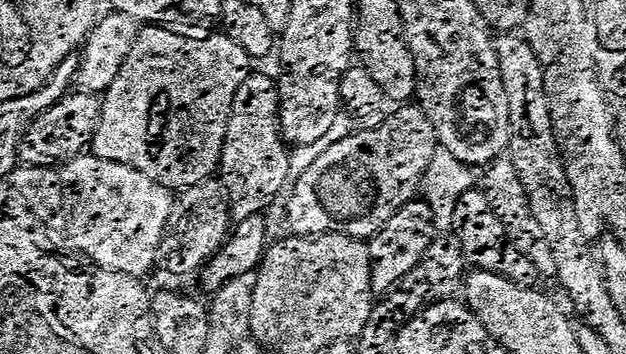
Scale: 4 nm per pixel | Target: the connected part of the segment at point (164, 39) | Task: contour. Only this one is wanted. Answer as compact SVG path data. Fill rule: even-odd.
M145 27L141 31L142 33L134 41L132 38L131 44L128 46L127 56L120 62L117 78L111 83L109 89L103 93L97 132L91 138L91 153L92 156L104 161L123 163L127 167L147 175L147 179L159 183L167 190L182 191L192 189L206 182L203 180L211 176L212 173L214 176L218 172L219 157L213 149L213 132L217 129L217 120L220 117L222 120L223 114L228 110L233 100L233 96L237 94L237 88L245 82L247 74L241 70L241 57L245 52L243 47L239 47L239 43L235 43L231 38L224 35L218 35L218 37L189 37L193 35L186 35L184 32L174 31L168 27Z

